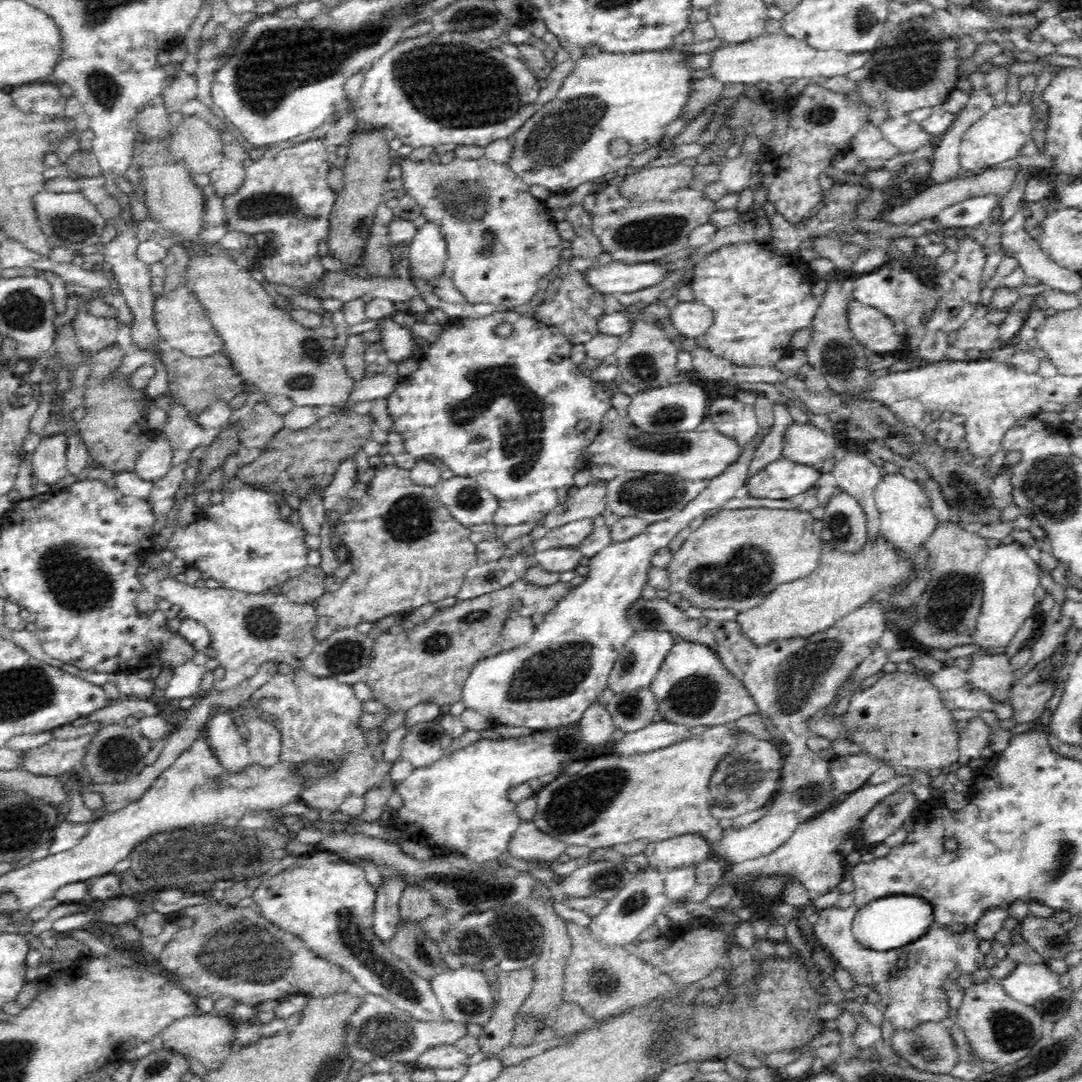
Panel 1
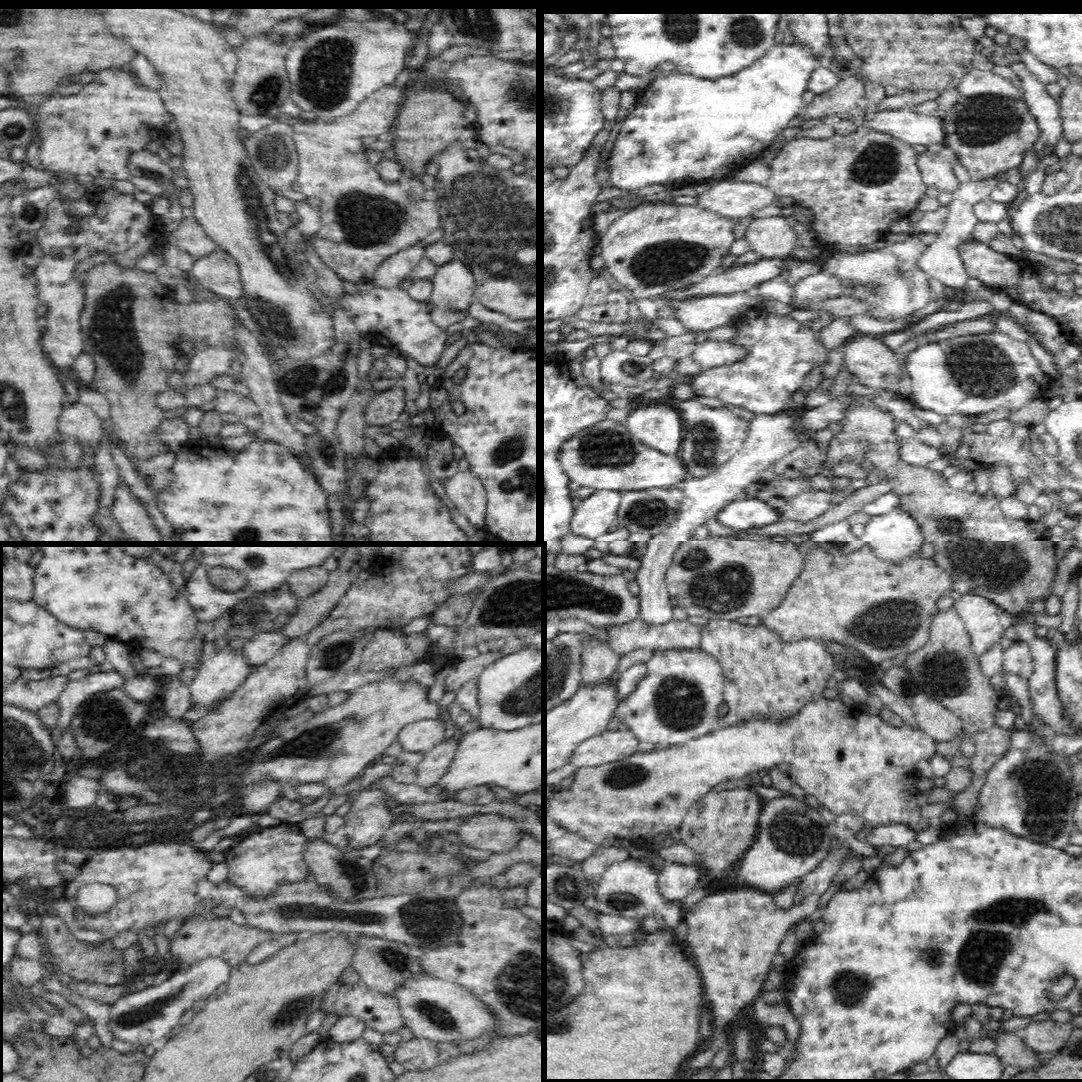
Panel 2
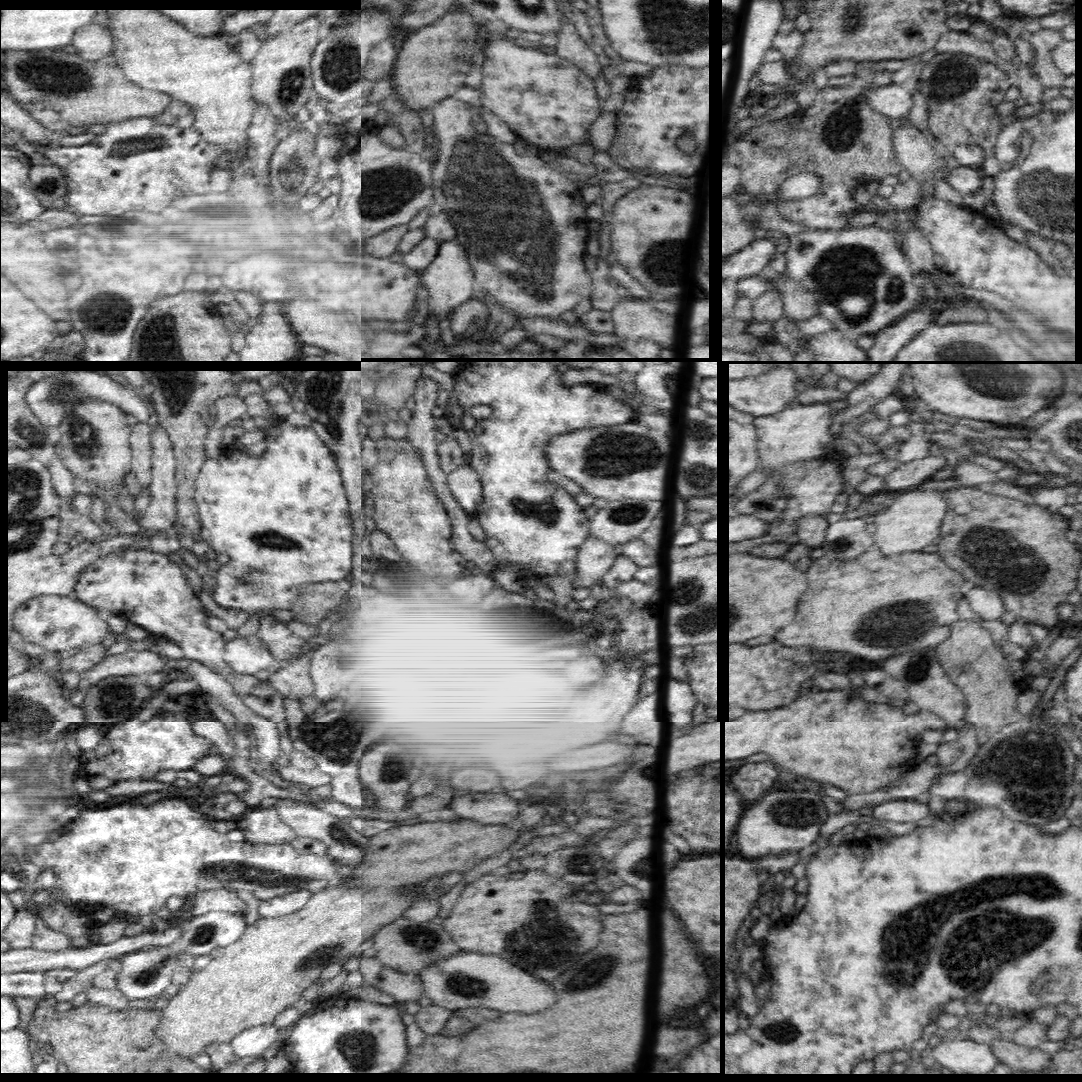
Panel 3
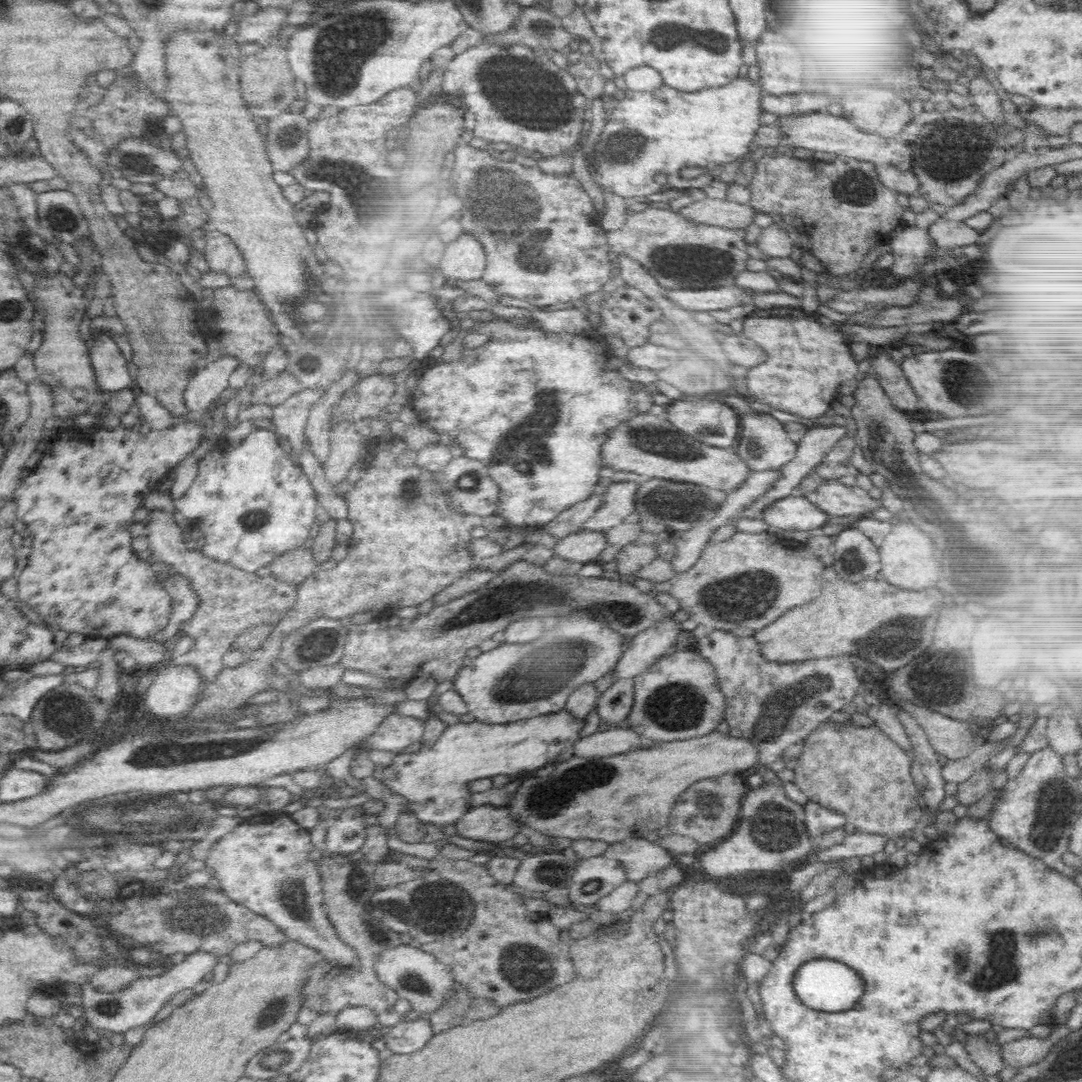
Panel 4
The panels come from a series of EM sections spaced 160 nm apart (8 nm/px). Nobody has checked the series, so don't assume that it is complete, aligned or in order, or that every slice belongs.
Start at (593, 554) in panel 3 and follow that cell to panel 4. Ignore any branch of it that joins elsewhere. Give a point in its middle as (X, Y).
(584, 548)

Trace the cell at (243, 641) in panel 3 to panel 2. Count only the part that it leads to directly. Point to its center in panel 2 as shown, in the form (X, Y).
(219, 677)

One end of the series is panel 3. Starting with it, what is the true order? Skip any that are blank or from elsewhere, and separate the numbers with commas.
3, 2, 4, 1

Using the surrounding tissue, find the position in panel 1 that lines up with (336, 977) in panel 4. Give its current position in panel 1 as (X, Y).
(404, 1015)

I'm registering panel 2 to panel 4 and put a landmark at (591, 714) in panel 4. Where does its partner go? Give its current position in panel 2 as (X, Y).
(605, 710)

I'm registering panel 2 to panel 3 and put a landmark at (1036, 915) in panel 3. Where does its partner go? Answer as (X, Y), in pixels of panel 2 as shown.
(1048, 929)

